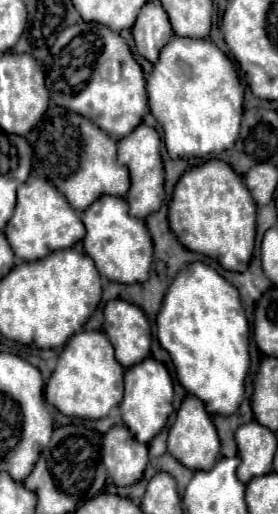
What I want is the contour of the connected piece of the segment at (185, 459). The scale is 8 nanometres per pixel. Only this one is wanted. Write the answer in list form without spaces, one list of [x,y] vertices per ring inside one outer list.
[[[188,396],[182,402],[176,414],[176,422],[168,432],[168,452],[190,470],[210,470],[218,458],[218,450],[220,450],[220,440],[210,414],[204,410],[204,404],[196,396]]]

